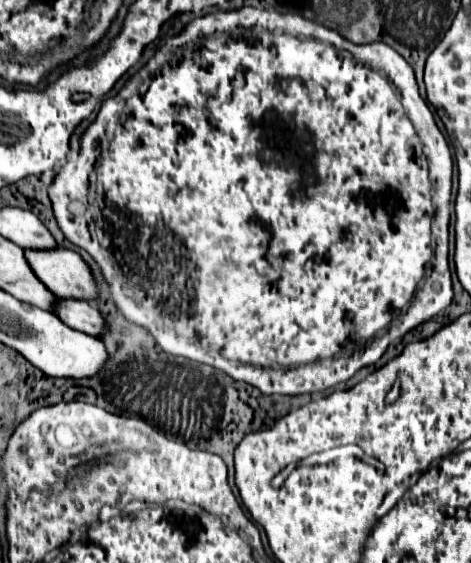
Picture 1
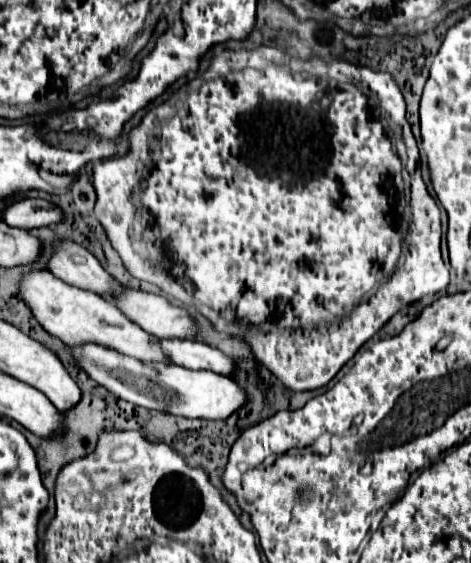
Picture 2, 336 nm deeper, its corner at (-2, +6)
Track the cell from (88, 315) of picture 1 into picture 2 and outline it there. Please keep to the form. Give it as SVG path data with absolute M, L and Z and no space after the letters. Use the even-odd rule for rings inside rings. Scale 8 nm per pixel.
M158 338L158 346L174 364L192 370L212 370L216 374L230 376L230 360L222 356L216 348L202 344L198 340L166 340Z

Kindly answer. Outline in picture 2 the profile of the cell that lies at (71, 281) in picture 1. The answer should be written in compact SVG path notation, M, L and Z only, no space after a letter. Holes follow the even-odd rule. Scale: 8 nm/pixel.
M122 288L120 292L106 298L112 306L116 306L124 316L128 316L132 322L136 322L142 330L156 338L194 338L196 336L196 324L188 316L184 308L172 306L164 296L148 294L134 288Z

